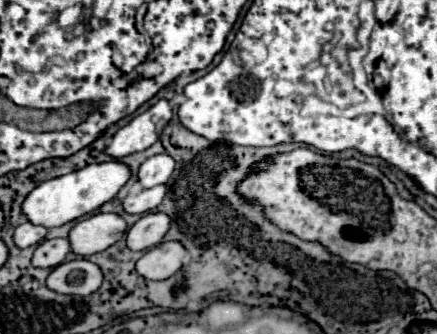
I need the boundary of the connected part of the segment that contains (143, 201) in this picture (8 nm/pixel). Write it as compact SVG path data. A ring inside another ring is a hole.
M154 186L154 188L142 190L140 194L126 196L126 200L122 202L122 206L124 206L124 210L128 214L146 214L146 212L154 210L162 202L164 194L166 194L164 186Z

